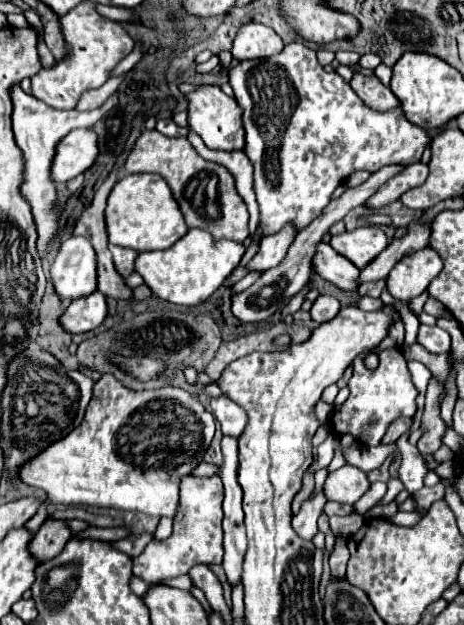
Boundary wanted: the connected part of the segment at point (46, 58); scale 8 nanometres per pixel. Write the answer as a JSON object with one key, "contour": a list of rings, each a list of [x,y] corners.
{"contour":[[[37,31],[37,37],[39,37],[39,41],[37,41],[37,51],[39,51],[39,57],[41,57],[41,63],[45,65],[45,67],[51,67],[53,63],[55,63],[55,57],[51,55],[51,51],[47,49],[47,45],[45,45],[45,41],[43,41],[43,35]]]}

